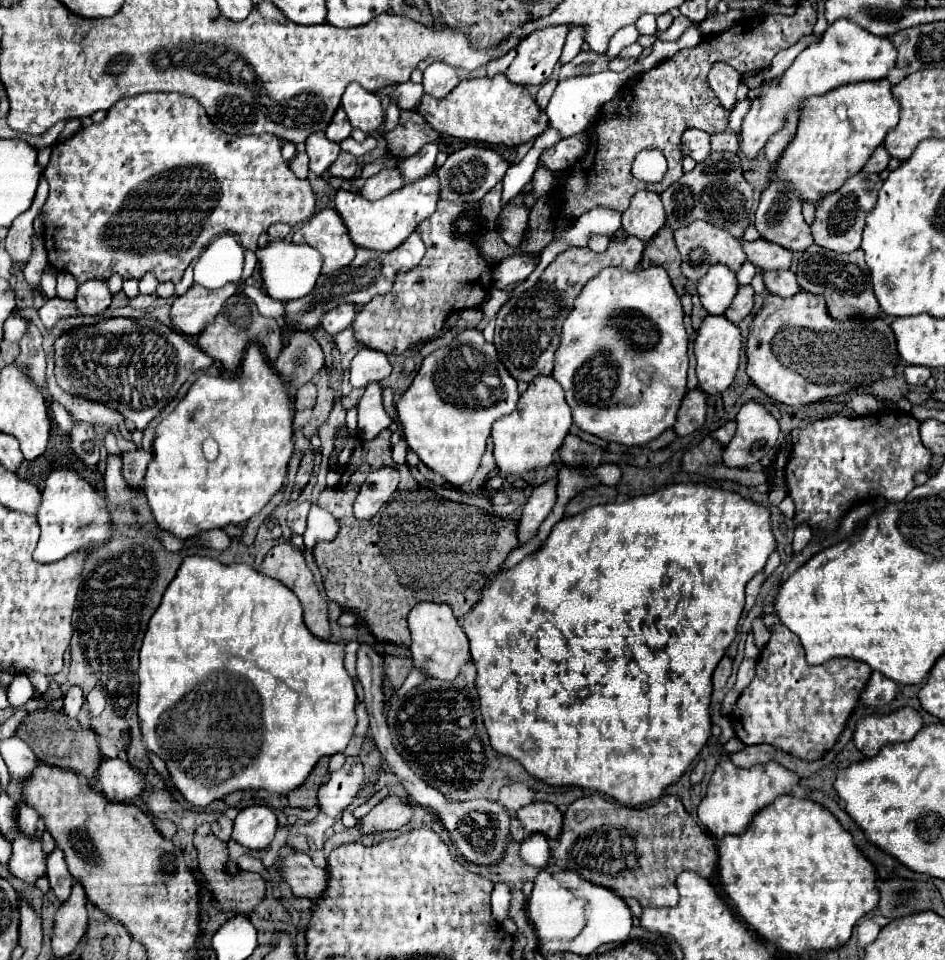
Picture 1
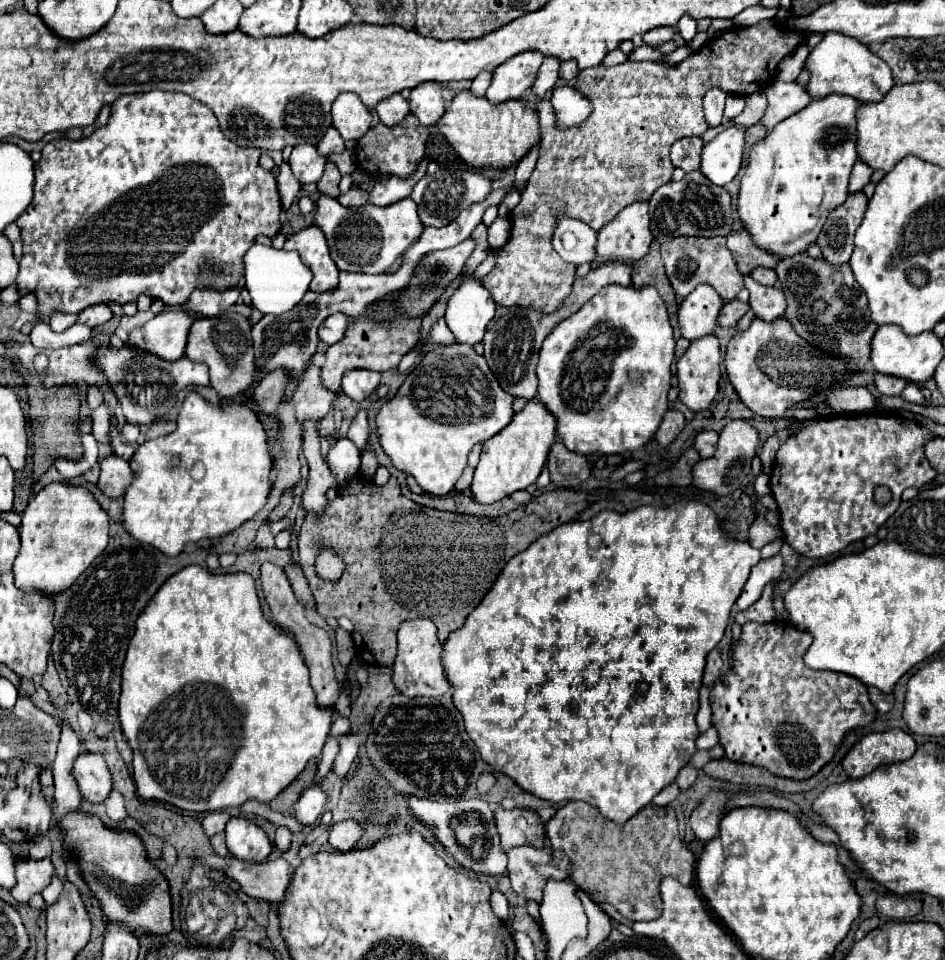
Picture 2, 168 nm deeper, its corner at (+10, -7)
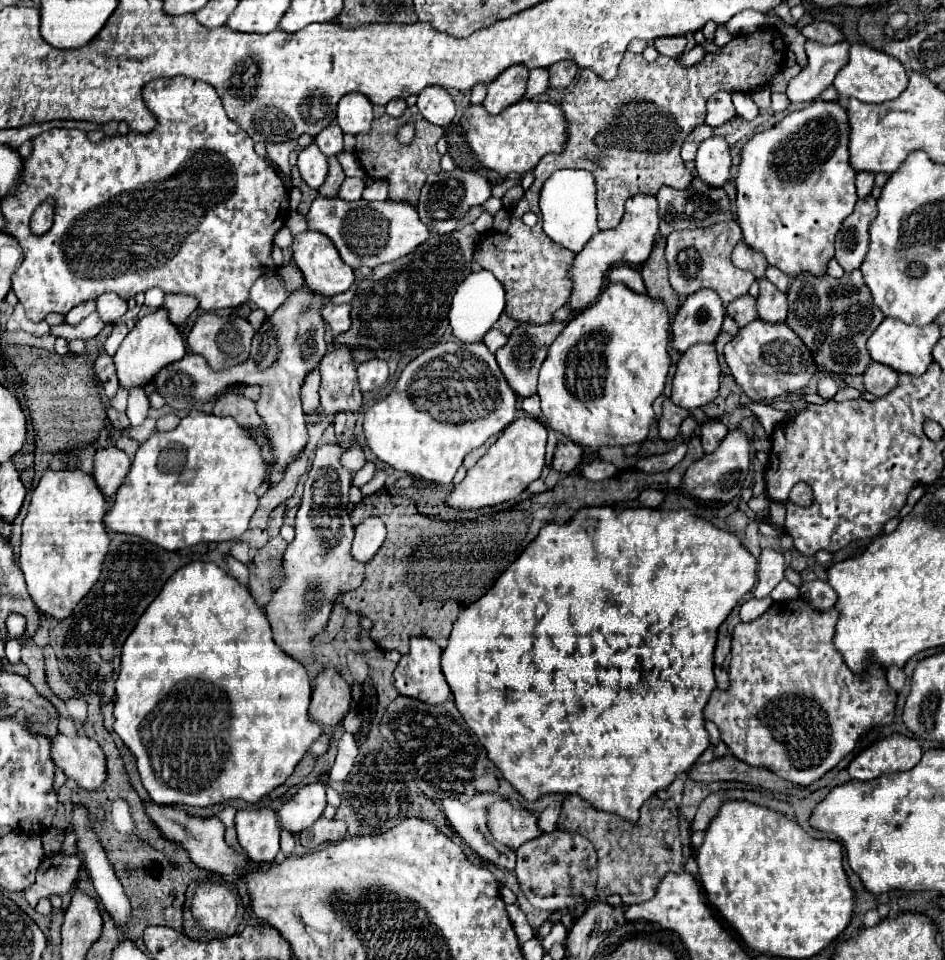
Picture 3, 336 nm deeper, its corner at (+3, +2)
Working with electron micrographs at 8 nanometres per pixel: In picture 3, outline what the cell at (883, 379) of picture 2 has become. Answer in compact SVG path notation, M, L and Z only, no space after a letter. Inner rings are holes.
M870 362L862 378L864 378L864 390L868 390L874 396L886 396L898 384L898 374L878 362Z

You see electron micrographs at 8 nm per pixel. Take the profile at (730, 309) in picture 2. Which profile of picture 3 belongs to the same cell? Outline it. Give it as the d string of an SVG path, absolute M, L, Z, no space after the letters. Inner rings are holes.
M746 294L742 298L736 298L734 302L730 302L726 306L726 314L730 318L734 318L738 328L744 328L746 324L750 324L752 320L758 318L758 314L756 314L756 300L750 294Z

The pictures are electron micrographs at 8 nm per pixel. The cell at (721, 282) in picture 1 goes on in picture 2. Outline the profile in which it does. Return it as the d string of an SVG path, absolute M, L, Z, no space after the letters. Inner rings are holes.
M707 283L695 287L679 305L681 335L693 341L713 333L721 307L723 299L719 299L719 293L713 287L707 287Z

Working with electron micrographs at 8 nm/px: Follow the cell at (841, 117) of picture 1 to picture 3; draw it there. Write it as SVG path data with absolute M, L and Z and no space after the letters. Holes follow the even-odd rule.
M814 100L808 106L804 106L802 110L790 112L786 114L776 126L772 126L770 130L758 132L756 136L752 136L740 154L740 164L738 164L738 176L736 176L736 216L738 216L738 224L742 228L742 236L744 242L756 250L762 252L764 258L768 260L770 266L776 266L778 270L782 270L786 276L798 276L798 274L812 274L812 276L824 276L826 274L826 264L834 258L834 238L842 226L842 220L854 212L854 204L858 202L858 194L856 194L856 186L854 186L854 178L856 172L850 168L848 164L848 114L844 110L842 104L838 102L824 102L824 100Z

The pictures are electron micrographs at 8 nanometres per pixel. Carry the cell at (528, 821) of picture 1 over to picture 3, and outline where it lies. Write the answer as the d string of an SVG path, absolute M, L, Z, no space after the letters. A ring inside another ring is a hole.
M498 800L488 806L488 830L498 842L510 846L512 850L518 850L524 842L542 834L538 818L508 800Z

